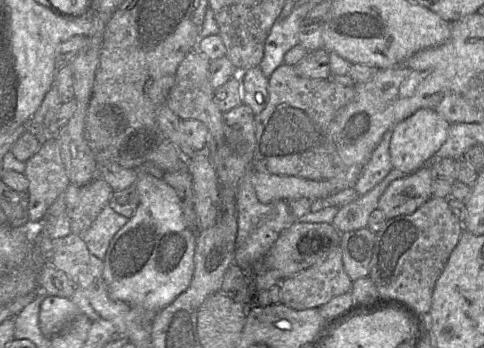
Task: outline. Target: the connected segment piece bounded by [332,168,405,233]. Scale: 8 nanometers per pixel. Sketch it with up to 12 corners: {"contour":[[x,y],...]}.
{"contour":[[393,168],[373,189],[339,208],[332,221],[341,233],[368,227],[370,214],[391,182]]}

